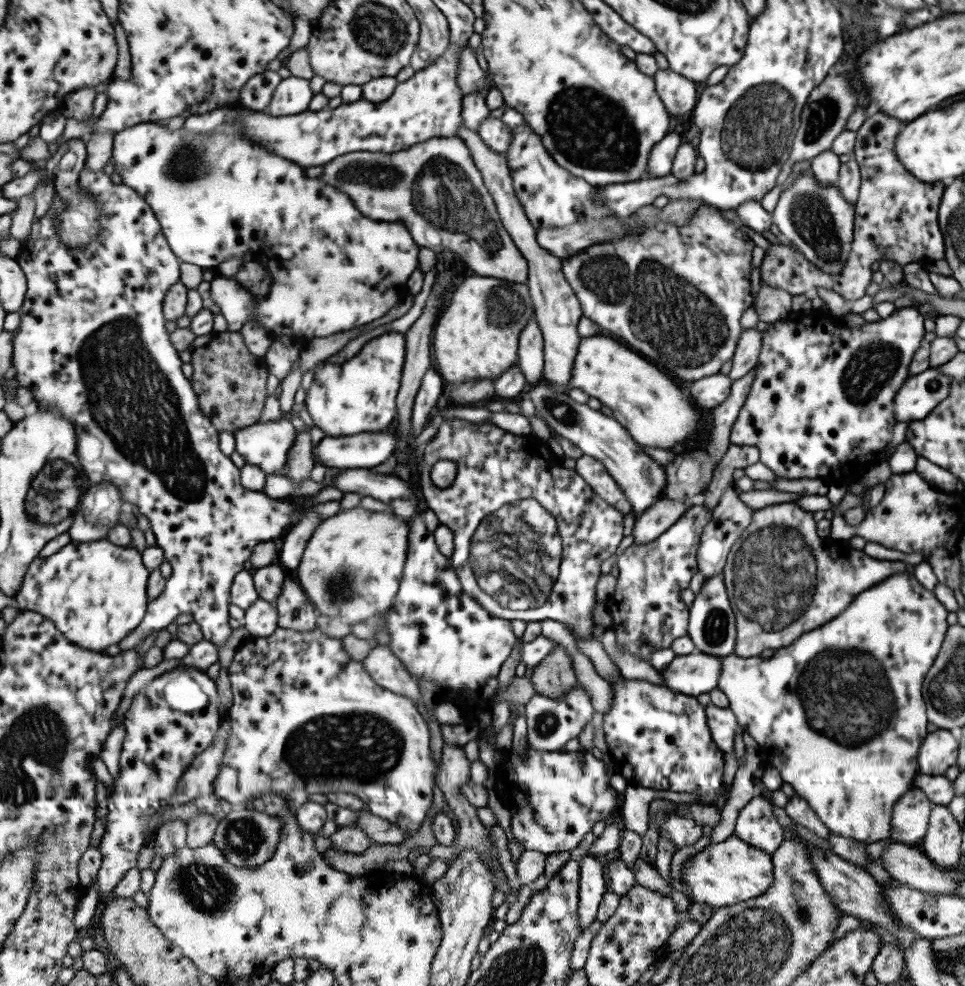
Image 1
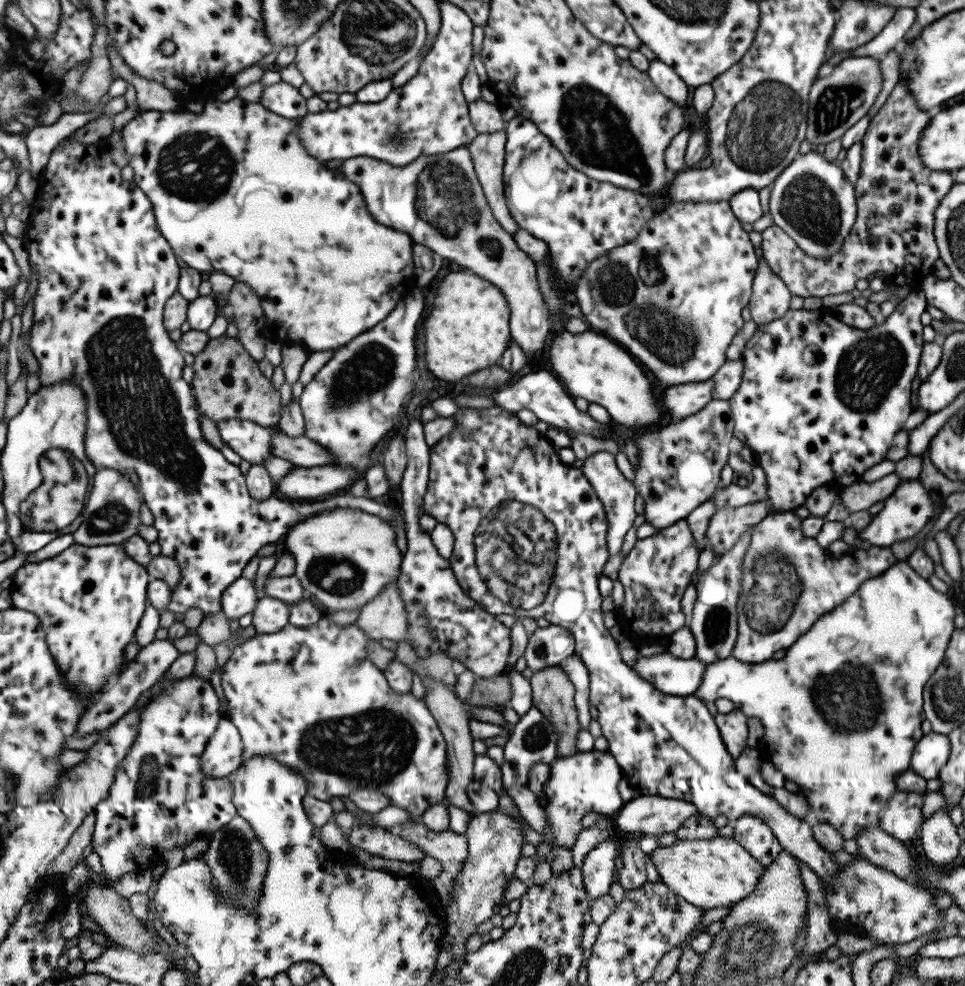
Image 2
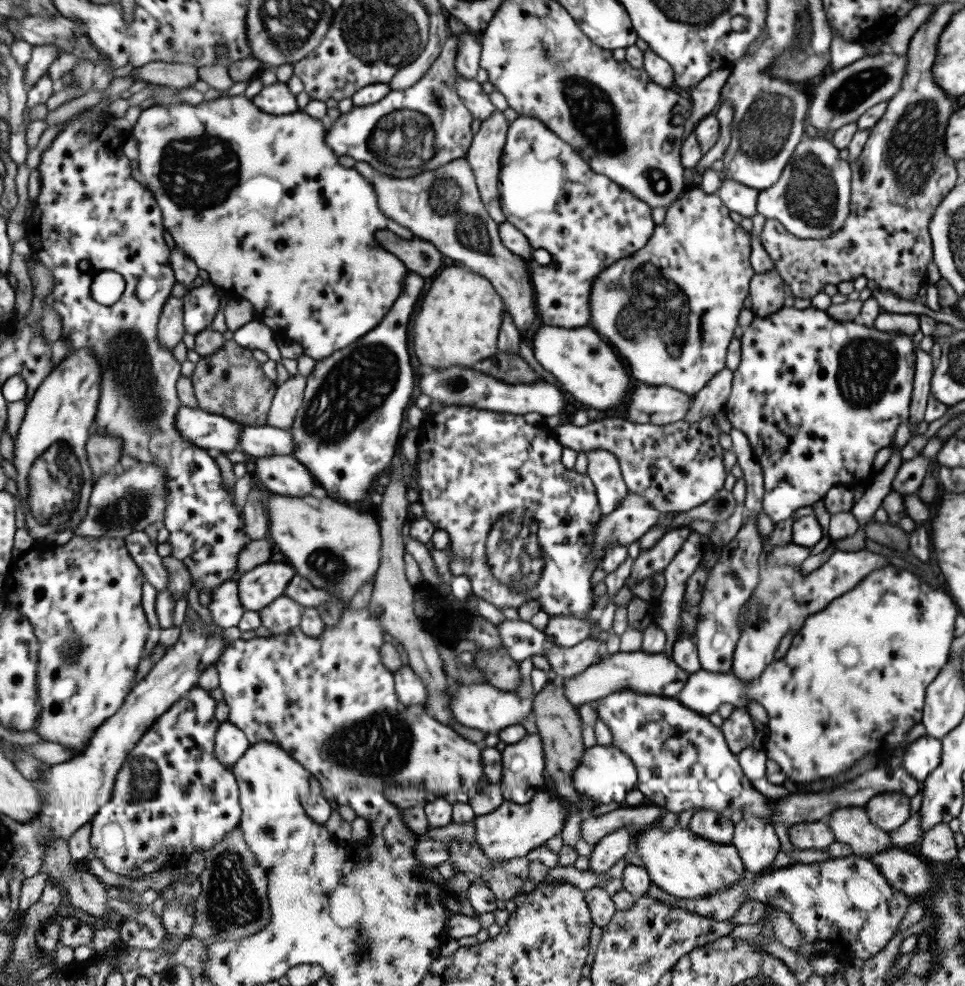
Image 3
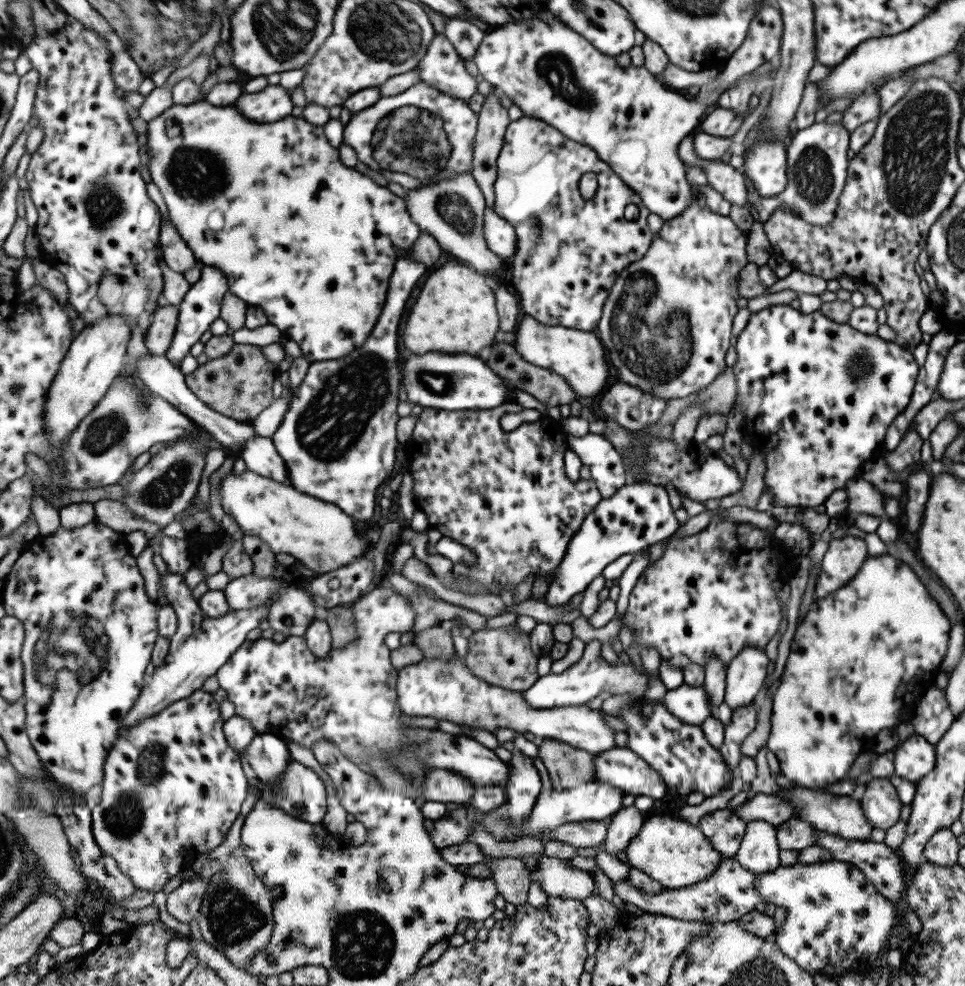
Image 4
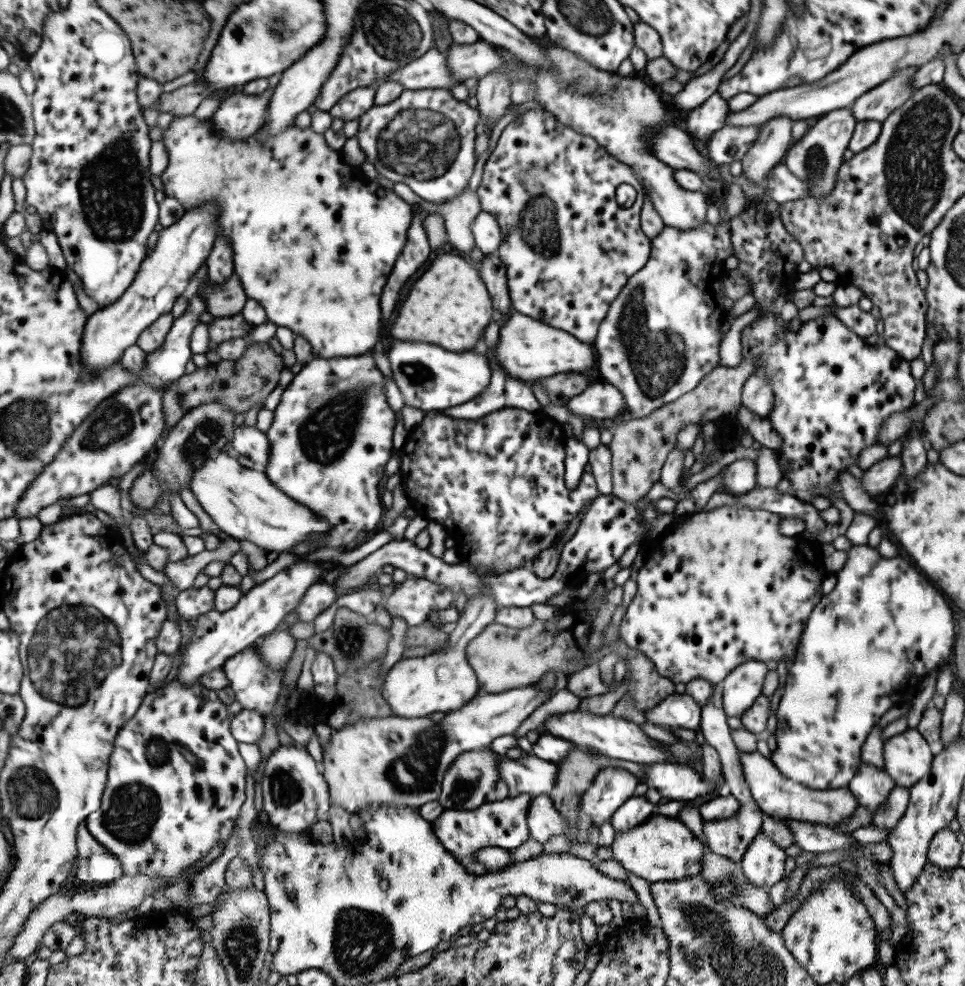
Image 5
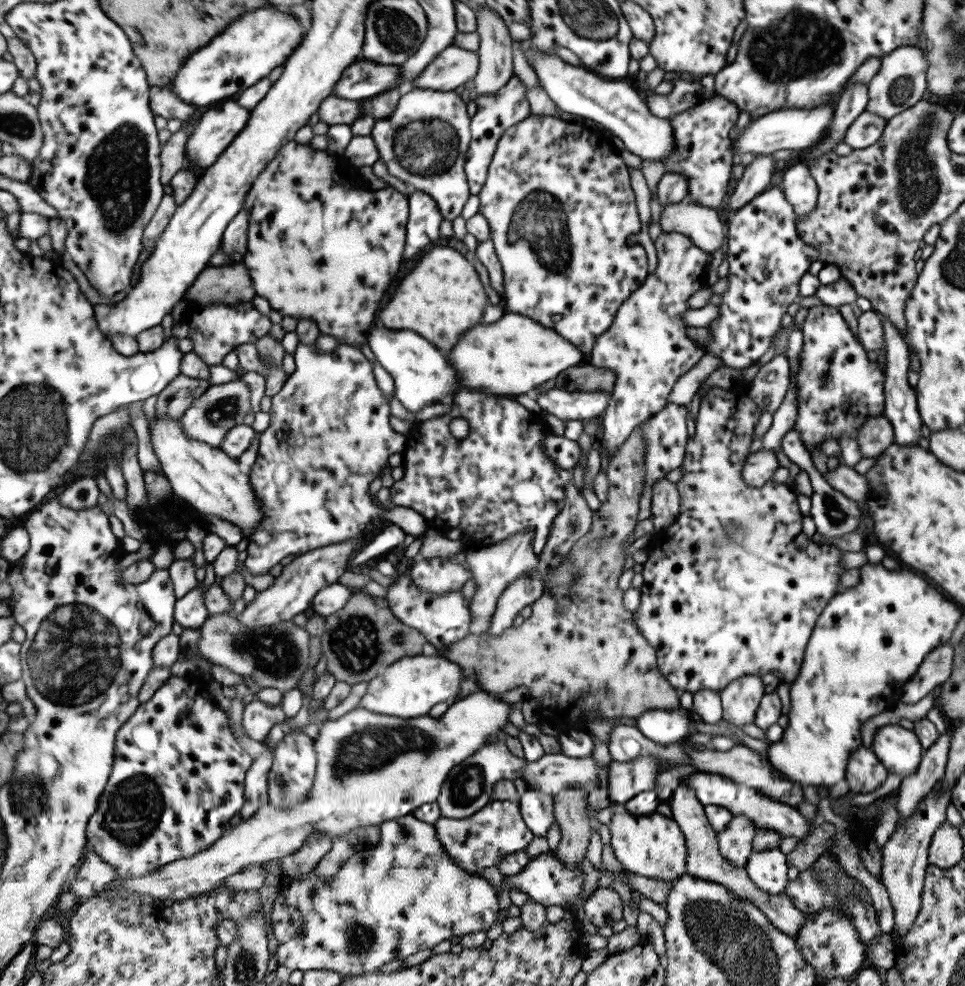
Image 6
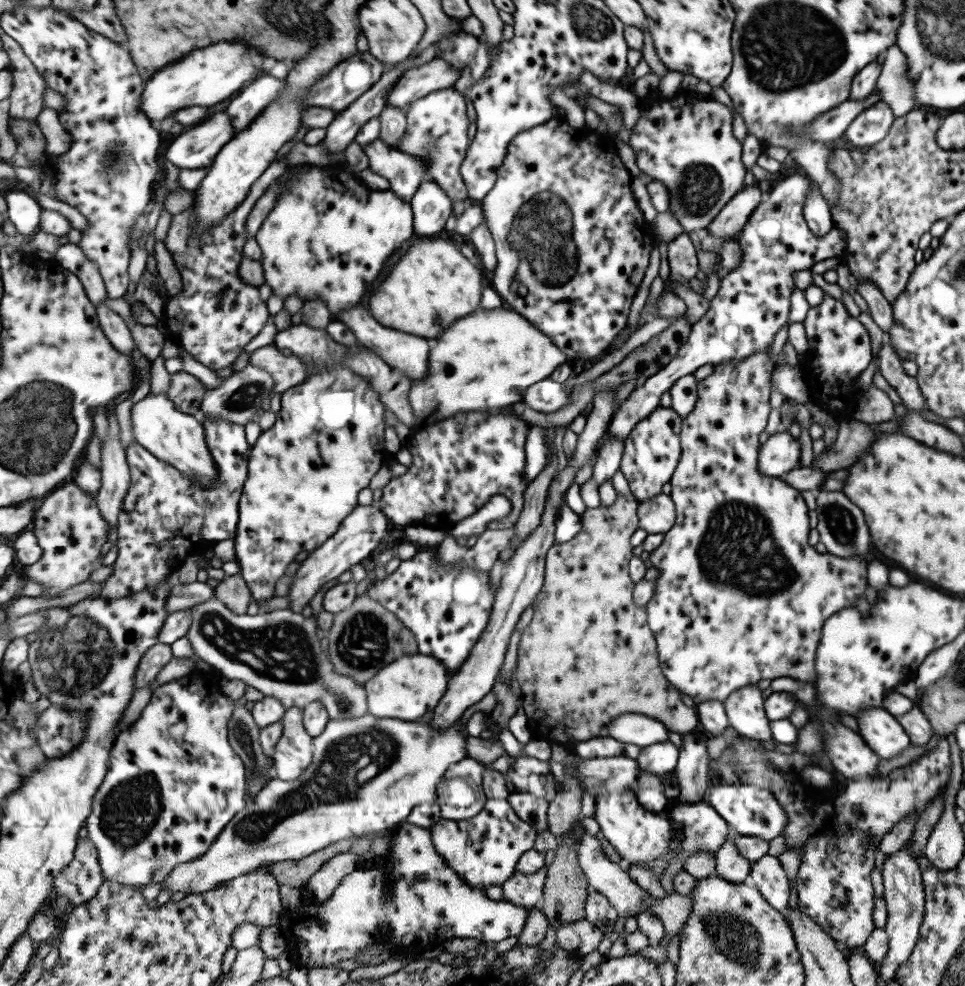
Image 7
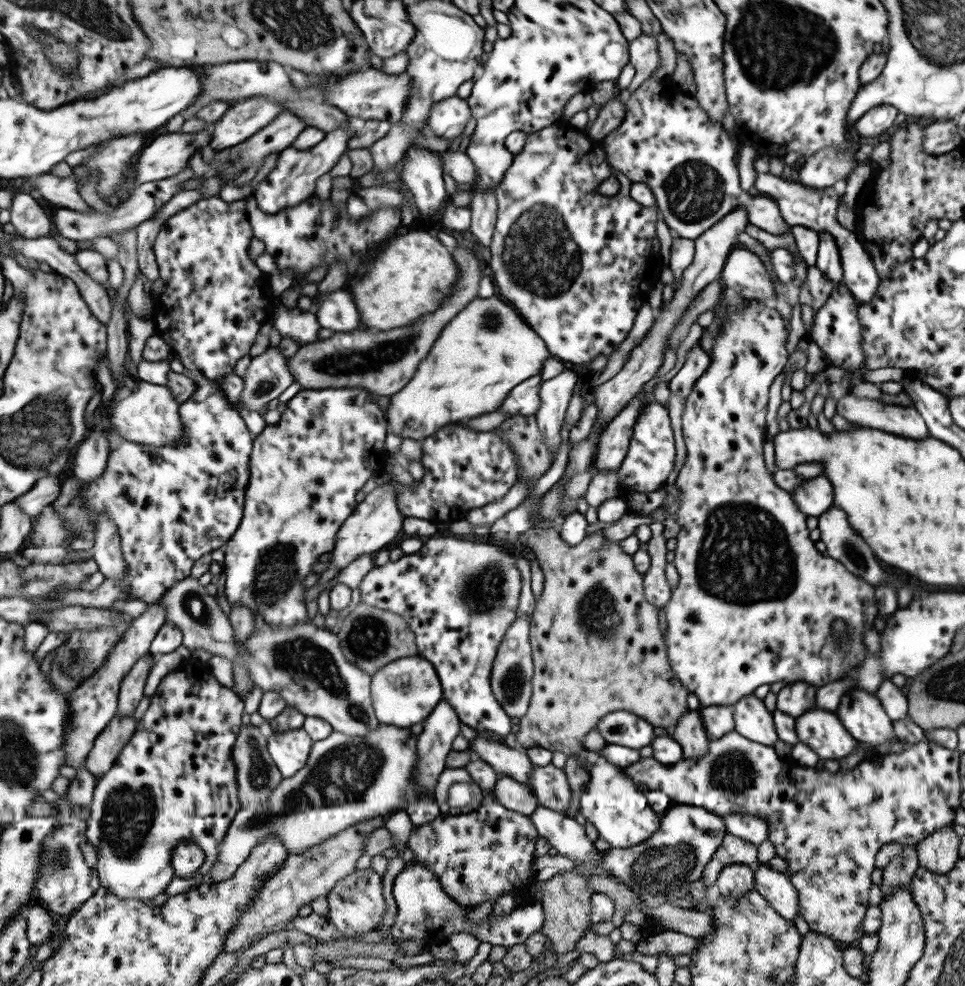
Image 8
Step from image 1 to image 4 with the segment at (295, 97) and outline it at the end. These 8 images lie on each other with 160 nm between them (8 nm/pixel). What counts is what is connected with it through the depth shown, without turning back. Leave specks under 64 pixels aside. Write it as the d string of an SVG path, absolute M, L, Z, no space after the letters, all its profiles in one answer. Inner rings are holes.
M269 86L258 93L244 93L235 105L245 116L256 123L272 123L289 116L295 105L284 86Z

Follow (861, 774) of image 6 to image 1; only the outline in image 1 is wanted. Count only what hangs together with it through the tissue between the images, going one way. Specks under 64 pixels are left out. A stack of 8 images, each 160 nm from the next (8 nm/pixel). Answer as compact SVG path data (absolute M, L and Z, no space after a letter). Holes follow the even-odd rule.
M911 788L891 808L889 838L912 846L926 834L932 804L919 788Z

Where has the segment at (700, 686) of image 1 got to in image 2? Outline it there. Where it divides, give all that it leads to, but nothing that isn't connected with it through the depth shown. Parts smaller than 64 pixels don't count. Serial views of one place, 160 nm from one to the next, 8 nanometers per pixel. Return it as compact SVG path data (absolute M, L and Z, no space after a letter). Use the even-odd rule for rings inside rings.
M666 651L649 657L636 657L632 669L659 692L671 696L693 695L701 682L706 664L695 657L682 659Z

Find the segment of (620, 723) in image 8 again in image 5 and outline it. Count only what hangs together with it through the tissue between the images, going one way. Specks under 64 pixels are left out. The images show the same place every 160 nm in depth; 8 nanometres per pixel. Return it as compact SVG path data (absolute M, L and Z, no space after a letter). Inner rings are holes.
M671 693L644 713L645 722L659 726L668 732L677 728L693 730L699 728L698 704L687 693Z

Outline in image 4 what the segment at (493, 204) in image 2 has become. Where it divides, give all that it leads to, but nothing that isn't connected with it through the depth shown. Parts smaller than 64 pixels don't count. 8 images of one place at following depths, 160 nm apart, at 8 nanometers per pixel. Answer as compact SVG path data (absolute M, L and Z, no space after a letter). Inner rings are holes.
M494 93L484 97L477 118L470 173L483 195L486 208L492 209L496 158L502 147L506 126L510 121L507 109L499 103L499 97Z

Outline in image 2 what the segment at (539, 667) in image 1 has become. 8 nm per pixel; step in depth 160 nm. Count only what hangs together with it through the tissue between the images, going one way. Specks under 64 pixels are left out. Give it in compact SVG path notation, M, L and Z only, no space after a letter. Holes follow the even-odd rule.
M559 664L552 667L545 667L534 671L528 679L532 694L532 706L538 708L541 713L556 730L558 741L556 742L555 758L567 758L578 751L576 749L576 734L580 730L577 720L576 708L574 707L574 686L567 678L565 671Z

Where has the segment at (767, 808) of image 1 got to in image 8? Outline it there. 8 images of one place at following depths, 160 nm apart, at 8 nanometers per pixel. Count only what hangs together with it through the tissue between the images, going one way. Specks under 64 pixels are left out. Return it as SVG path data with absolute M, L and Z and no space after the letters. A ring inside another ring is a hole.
M766 863L753 866L754 890L770 908L785 920L793 922L799 914L797 892L785 873L771 869Z

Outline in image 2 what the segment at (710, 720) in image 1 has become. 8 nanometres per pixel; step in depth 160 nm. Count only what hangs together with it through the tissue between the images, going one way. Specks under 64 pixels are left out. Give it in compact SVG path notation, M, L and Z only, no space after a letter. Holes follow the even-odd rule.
M734 708L726 714L716 713L712 717L727 752L734 760L737 759L746 748L746 716L739 709Z

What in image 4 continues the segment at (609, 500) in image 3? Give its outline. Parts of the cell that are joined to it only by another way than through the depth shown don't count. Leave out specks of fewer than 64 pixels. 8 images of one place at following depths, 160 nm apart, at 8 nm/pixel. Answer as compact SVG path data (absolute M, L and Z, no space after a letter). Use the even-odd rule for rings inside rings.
M589 433L579 438L568 435L567 442L568 448L580 458L582 464L589 467L590 479L595 483L600 498L611 496L618 488L625 484L622 458L602 435Z

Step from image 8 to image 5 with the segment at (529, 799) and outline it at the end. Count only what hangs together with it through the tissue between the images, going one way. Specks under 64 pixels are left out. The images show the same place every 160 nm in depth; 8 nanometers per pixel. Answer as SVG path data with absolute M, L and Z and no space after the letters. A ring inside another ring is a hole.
M538 795L531 798L527 809L528 836L541 845L554 835L565 835L567 824L553 808L549 796Z

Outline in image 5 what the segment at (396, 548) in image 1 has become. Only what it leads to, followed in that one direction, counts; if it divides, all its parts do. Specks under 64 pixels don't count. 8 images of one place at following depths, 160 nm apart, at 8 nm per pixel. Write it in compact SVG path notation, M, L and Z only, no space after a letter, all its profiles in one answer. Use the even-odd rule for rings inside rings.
M232 451L221 452L200 464L194 472L190 490L203 510L227 535L249 540L278 554L290 552L302 542L320 540L332 528L324 516L283 492L265 471L241 464Z

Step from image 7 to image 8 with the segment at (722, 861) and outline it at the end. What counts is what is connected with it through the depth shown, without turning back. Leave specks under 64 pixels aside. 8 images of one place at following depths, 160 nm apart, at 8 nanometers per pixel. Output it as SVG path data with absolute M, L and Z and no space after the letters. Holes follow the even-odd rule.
M733 863L721 868L714 884L721 896L734 904L747 890L754 889L753 877L752 866Z

